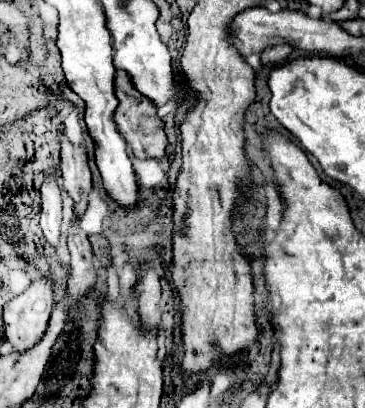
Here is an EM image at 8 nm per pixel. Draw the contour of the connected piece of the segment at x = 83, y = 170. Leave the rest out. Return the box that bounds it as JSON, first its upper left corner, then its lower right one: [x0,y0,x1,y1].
[58,132,92,218]

